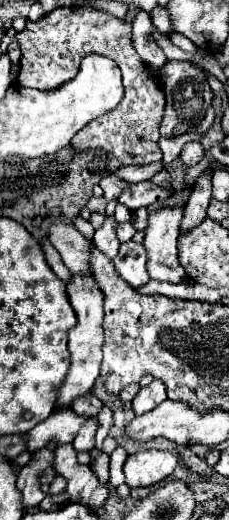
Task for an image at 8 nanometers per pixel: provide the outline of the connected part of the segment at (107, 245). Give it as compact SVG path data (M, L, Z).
M106 216L102 228L98 228L96 234L94 234L94 238L92 238L94 246L98 250L102 250L108 258L114 258L116 250L120 246L120 242L116 238L116 226L118 226L118 222L114 220L114 216Z

